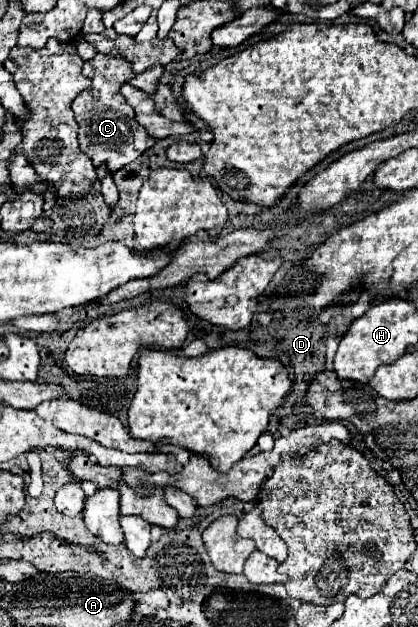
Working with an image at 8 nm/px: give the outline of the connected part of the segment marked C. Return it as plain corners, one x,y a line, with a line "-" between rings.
98,53
92,61
84,63
84,73
92,81
92,85
72,101
72,111
80,125
78,131
80,149
84,155
92,159
96,167
106,165
110,173
116,173
122,169
120,165
122,147
132,147
132,143
136,143
136,151
138,151
140,139
150,139
150,135
144,131
142,125
136,127
134,111
120,111
120,99
122,99
120,87
134,77
132,65
122,57
110,57

